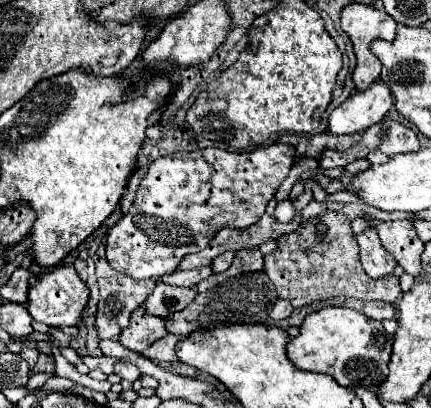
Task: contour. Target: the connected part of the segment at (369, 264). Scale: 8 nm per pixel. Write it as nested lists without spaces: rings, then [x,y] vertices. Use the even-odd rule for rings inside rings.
[[[368,230],[360,236],[356,236],[356,242],[360,246],[360,260],[368,276],[372,278],[384,278],[394,272],[398,266],[394,256],[382,246],[378,234],[374,230]]]

